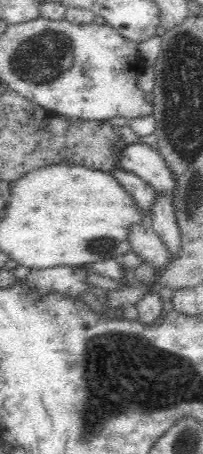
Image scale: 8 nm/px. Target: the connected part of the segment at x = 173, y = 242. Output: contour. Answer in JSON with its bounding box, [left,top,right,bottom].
[151,195,182,262]

